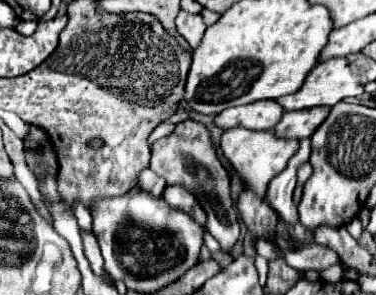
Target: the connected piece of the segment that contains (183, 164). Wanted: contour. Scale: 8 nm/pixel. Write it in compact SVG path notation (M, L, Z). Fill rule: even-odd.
M195 121L179 123L169 137L153 143L151 169L165 177L169 185L183 185L191 193L195 193L195 197L199 197L199 203L203 205L203 209L207 209L207 231L219 241L223 253L231 253L239 239L237 209L233 207L229 191L231 177L225 165L219 161L219 153L211 143L209 129Z

